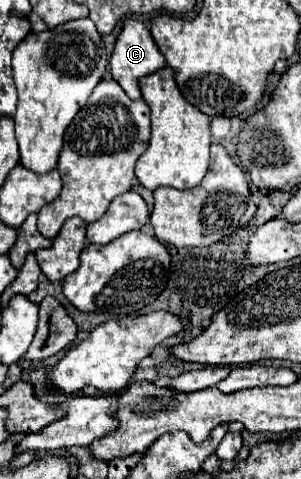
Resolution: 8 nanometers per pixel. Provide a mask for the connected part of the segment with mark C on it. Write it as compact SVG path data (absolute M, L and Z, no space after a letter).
M133 18L125 20L125 24L123 24L119 36L117 36L111 60L109 60L109 70L111 70L113 80L119 82L119 86L125 90L125 94L129 94L131 98L137 100L137 98L141 98L141 90L139 90L137 80L141 76L157 72L163 66L165 66L165 58L159 54L159 48L155 44L151 32L145 28L145 24L139 22L139 20L133 20Z

